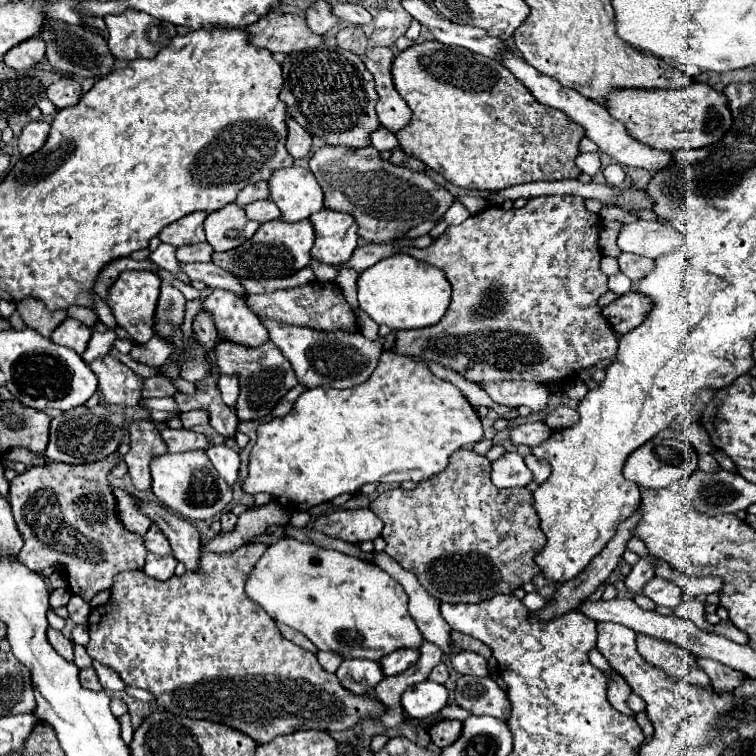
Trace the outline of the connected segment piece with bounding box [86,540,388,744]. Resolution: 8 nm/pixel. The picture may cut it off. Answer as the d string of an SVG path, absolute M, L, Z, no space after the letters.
M256 540L228 556L202 554L200 568L172 576L166 584L144 576L142 570L116 574L110 600L94 608L88 618L90 642L86 652L112 668L126 686L148 690L166 712L226 724L250 736L256 744L266 744L278 734L292 734L296 730L344 732L362 720L380 720L388 710L386 704L378 698L356 696L344 690L338 676L318 664L316 654L288 642L276 622L244 596L248 572L266 548L268 544Z

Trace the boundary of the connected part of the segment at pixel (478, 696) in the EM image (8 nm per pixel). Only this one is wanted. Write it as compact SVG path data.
M460 676L456 682L456 704L476 716L494 716L500 720L510 718L510 700L506 692L490 678Z

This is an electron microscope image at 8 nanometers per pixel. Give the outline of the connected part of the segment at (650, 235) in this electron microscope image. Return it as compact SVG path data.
M636 220L634 224L624 224L618 236L618 246L622 252L632 252L646 258L658 258L672 248L680 246L680 234L664 224L650 224L646 220Z

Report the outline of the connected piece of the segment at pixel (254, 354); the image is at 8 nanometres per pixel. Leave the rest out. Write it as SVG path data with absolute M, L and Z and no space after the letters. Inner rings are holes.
M218 342L216 358L220 366L220 374L238 376L240 382L240 398L236 404L236 414L240 420L260 420L270 414L272 406L298 384L298 378L288 362L288 358L272 344L260 346L240 346L232 342Z

